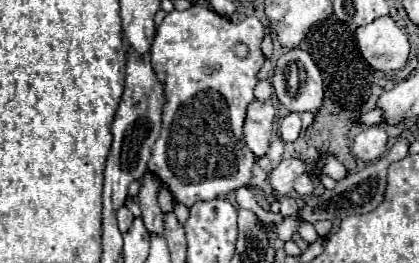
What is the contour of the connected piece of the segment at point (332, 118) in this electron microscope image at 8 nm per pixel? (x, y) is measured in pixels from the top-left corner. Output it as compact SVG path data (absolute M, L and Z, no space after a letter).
M334 17L312 27L306 41L306 51L312 53L314 63L320 67L324 79L324 107L316 113L316 121L306 129L306 141L322 153L332 153L346 167L356 167L356 159L348 151L348 131L356 117L360 117L360 103L370 97L372 69L368 79L368 63L358 51L354 31Z

